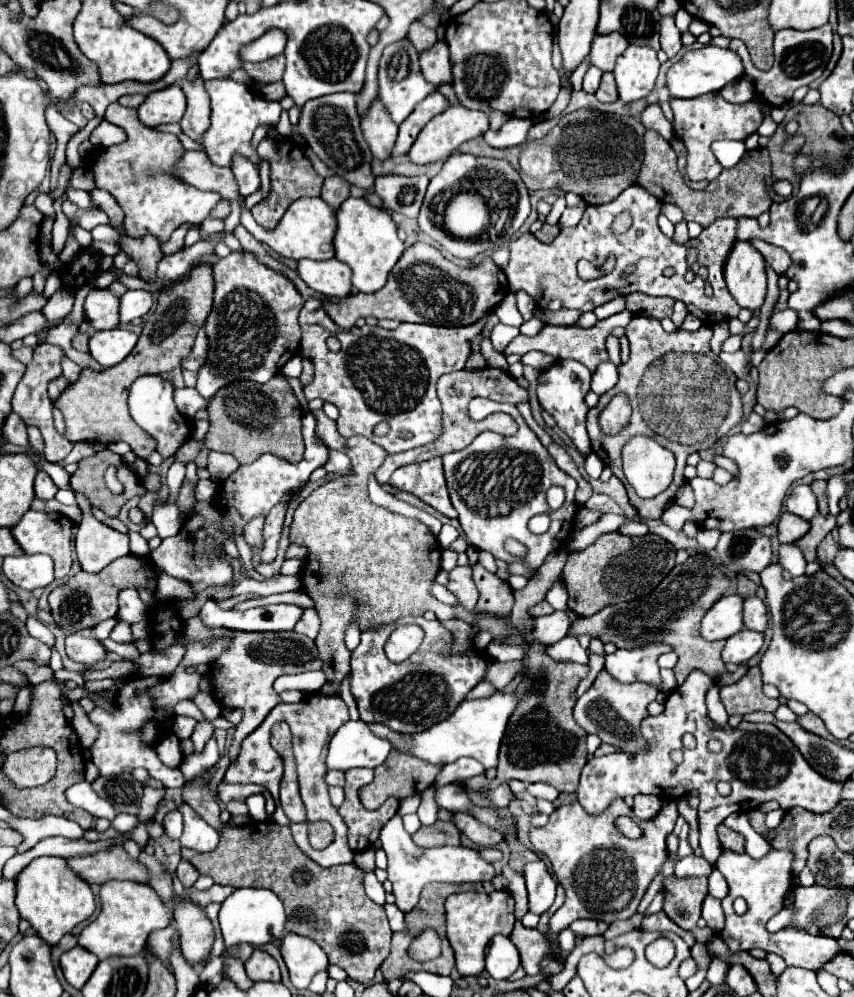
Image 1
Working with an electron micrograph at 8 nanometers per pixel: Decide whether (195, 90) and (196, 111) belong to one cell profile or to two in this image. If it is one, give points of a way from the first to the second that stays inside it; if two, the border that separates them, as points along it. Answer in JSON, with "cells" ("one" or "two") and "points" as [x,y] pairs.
{"cells":"one","points":[[198,101]]}

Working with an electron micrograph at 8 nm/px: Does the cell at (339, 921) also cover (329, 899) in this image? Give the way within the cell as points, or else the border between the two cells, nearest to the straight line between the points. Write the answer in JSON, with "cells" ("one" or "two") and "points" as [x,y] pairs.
{"cells":"one","points":[[323,915]]}

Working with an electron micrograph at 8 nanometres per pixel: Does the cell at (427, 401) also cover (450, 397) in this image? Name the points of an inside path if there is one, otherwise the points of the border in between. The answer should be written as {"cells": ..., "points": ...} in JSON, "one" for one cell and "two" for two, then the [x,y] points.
{"cells":"two","points":[[433,441],[440,435],[442,416],[442,404],[436,391],[437,382],[445,374],[465,369]]}

